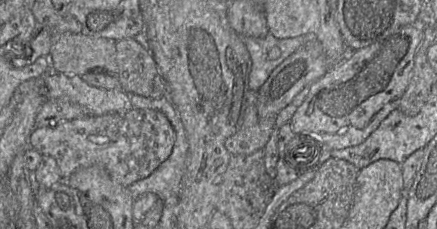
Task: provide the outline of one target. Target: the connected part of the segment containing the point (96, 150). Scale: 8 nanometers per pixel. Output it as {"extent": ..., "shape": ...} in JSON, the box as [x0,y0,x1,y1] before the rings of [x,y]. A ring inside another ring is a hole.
{"extent":[28,109,176,186],"shape":[[[133,109],[122,113],[80,117],[55,126],[35,128],[28,139],[28,148],[53,157],[63,181],[80,168],[102,166],[112,180],[123,186],[148,177],[171,154],[176,133],[168,118],[153,109]]]}

